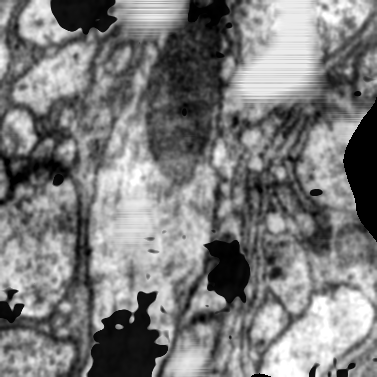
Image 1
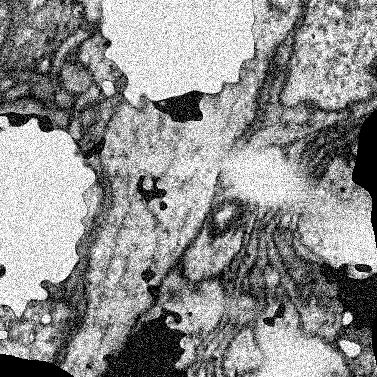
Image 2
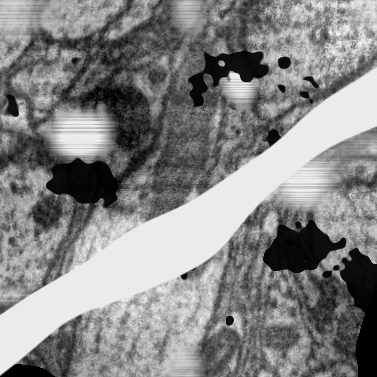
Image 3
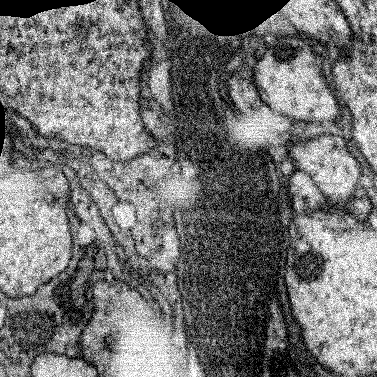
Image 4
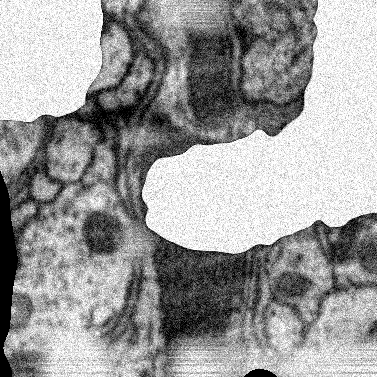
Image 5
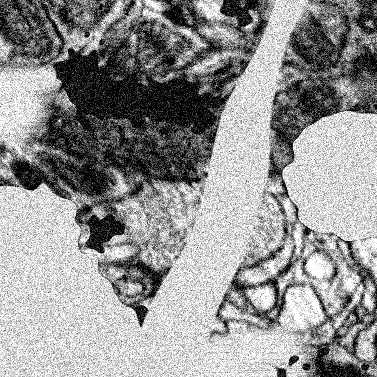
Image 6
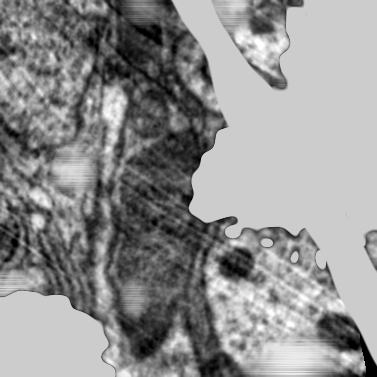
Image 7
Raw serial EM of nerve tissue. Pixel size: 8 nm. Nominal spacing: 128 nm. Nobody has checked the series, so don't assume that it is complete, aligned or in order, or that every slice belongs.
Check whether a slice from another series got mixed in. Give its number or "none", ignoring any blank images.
6

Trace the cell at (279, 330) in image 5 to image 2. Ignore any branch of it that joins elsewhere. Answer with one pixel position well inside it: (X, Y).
(244, 355)

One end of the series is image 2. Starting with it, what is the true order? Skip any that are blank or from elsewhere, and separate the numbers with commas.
2, 1, 3, 7, 4, 5

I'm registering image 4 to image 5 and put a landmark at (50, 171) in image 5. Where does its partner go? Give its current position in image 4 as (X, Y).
(361, 196)

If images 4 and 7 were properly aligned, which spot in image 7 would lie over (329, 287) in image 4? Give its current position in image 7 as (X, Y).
(258, 284)

